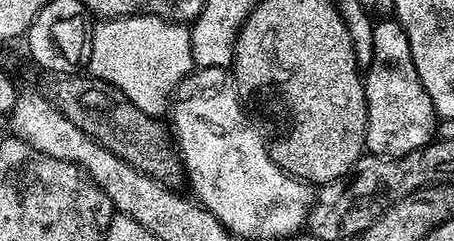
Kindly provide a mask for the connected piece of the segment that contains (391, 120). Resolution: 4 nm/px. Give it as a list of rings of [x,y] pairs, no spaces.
[[[384,17],[373,26],[372,32],[376,35],[400,35],[400,101],[366,102],[368,123],[365,125],[365,148],[376,157],[411,155],[433,142],[432,130],[438,124],[438,116],[430,101],[430,93],[426,93],[418,77],[418,69],[414,69],[414,61],[410,57],[410,41],[402,25],[395,18]]]

